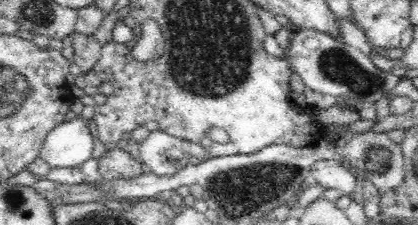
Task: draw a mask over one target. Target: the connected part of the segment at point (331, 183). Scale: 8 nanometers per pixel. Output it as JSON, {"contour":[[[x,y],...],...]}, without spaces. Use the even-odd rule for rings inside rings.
{"contour":[[[334,159],[315,161],[310,168],[312,182],[330,190],[335,188],[341,194],[349,195],[356,190],[359,179]]]}

